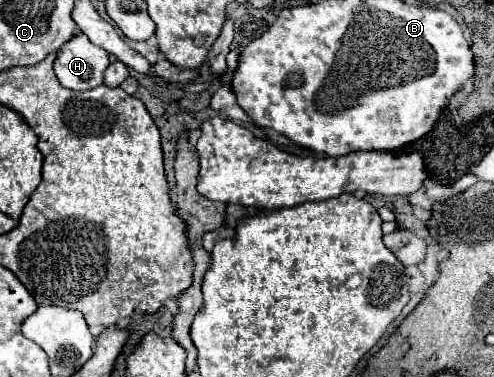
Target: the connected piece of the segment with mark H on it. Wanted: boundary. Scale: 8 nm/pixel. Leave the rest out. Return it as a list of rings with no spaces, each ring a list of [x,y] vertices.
[[[75,34],[55,58],[55,74],[63,88],[93,90],[103,84],[103,72],[109,66],[109,54],[91,44],[85,34]]]

